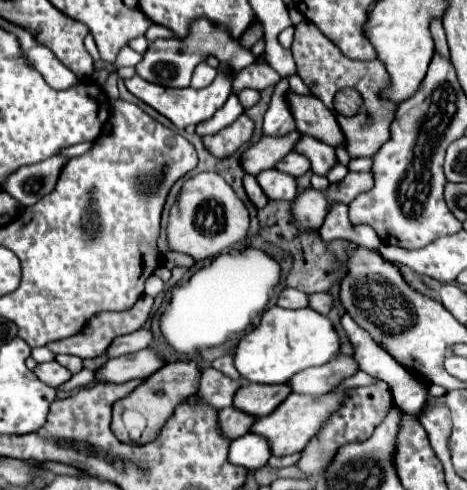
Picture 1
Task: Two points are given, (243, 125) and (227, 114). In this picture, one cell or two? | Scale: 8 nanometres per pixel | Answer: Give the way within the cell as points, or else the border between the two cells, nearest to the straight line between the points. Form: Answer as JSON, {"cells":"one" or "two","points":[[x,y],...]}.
{"cells":"two","points":[[201,138],[220,132],[220,130],[230,126],[238,116],[245,113]]}

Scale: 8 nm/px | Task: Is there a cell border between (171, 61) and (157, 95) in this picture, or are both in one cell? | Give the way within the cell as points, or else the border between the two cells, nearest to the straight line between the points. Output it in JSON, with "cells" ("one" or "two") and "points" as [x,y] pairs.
{"cells":"two","points":[[137,75],[139,77],[144,78],[144,80],[149,80],[154,84],[159,84],[160,86],[177,89],[190,87]]}

